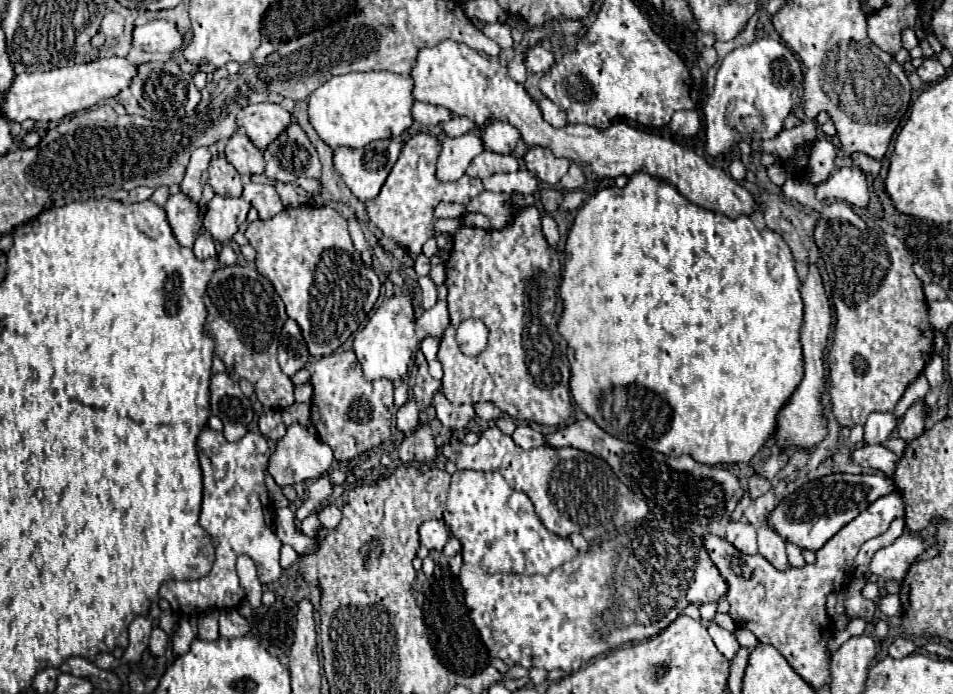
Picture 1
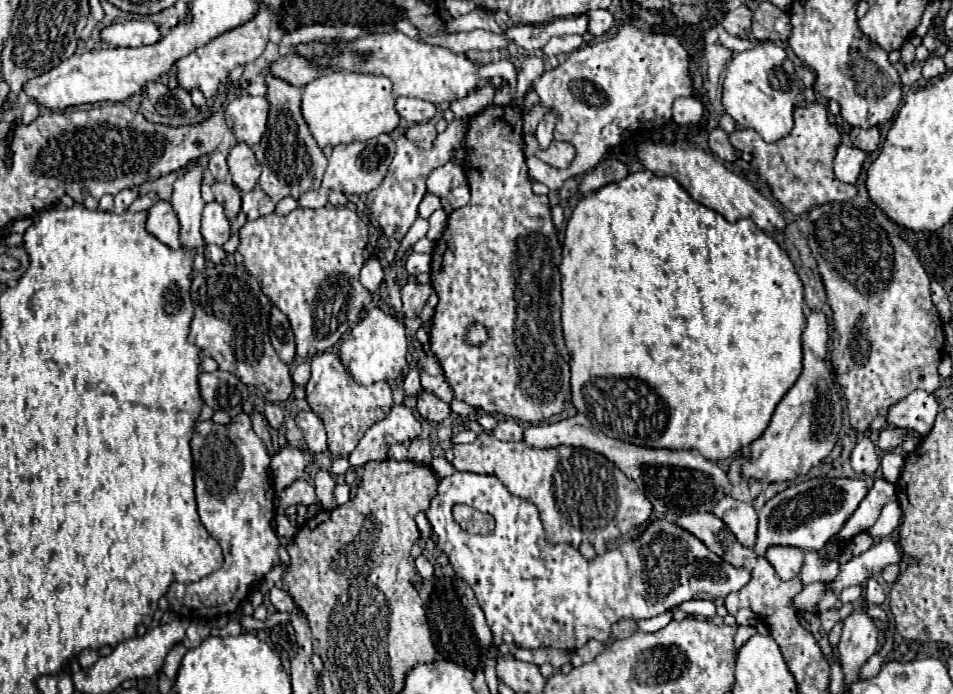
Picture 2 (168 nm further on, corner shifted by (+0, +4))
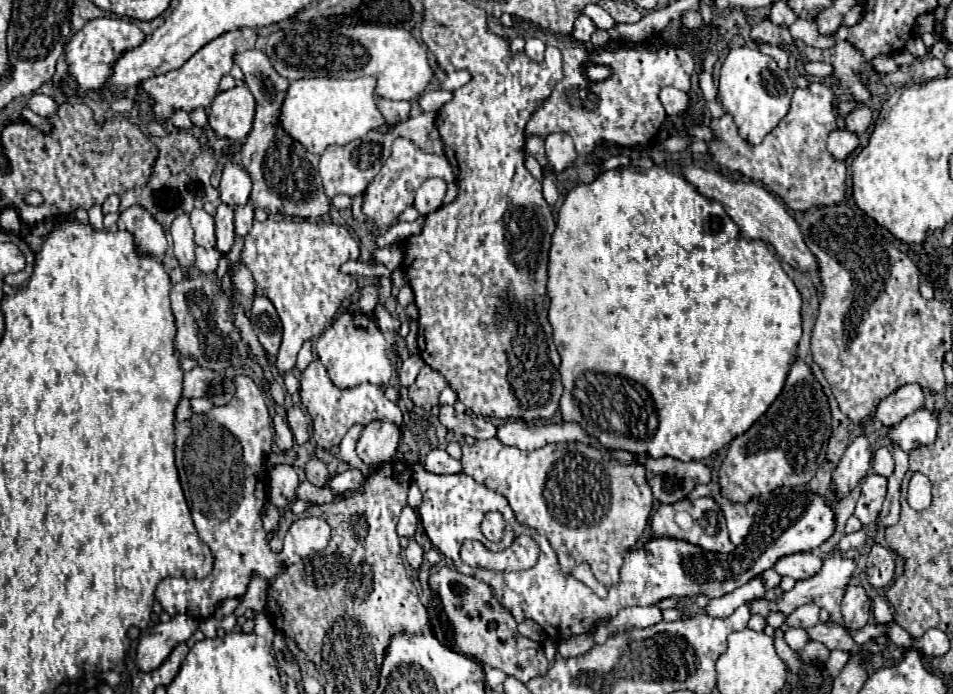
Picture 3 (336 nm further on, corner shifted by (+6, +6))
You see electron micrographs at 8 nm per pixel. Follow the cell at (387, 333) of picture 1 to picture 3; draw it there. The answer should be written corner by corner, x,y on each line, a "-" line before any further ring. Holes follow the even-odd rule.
343,312
317,340
317,356
325,364
335,386
353,388
363,382
387,386
393,364
387,358
387,342
373,316

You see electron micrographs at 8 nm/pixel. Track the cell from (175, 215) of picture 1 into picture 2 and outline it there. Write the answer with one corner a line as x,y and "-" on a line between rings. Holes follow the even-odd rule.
159,200
149,208
145,228
155,238
159,238
163,244
167,244
169,248
177,250
181,246
181,242
179,242
179,220
177,220
169,202

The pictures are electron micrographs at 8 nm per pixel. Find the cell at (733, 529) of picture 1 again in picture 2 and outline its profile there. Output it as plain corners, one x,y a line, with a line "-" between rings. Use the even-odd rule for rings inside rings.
723,496
719,504
715,504
713,514
719,516
729,530
735,534
735,538
745,546
753,548
755,546
755,536
757,536
757,512
751,504
739,502
731,496

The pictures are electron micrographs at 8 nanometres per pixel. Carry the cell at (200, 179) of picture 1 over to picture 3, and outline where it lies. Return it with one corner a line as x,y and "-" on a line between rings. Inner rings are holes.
183,212
181,216
177,216
173,220
169,232
173,238
173,248
175,248
175,256
177,256
179,264
183,268
189,268
195,262
195,256
193,256
195,242
193,242
193,228
191,228
189,214

